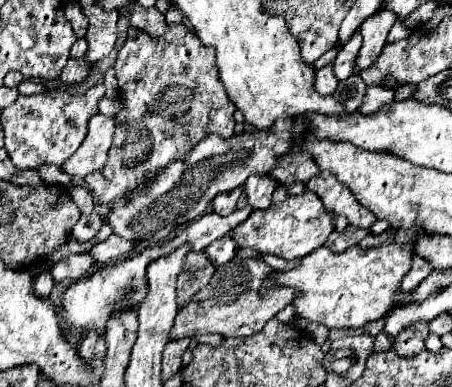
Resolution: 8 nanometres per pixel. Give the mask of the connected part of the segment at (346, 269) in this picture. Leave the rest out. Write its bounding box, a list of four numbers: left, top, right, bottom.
[261,242,411,328]

